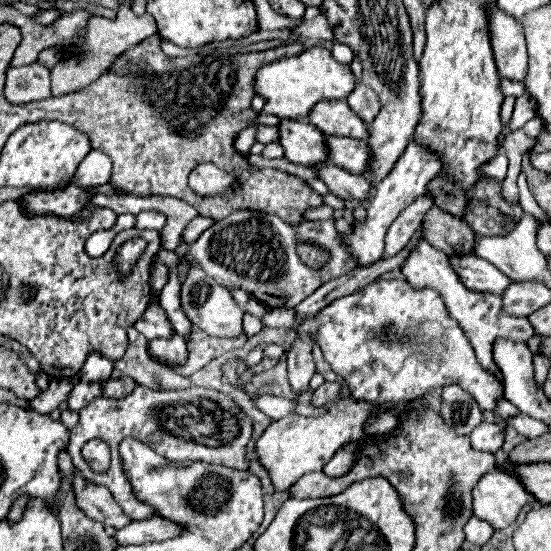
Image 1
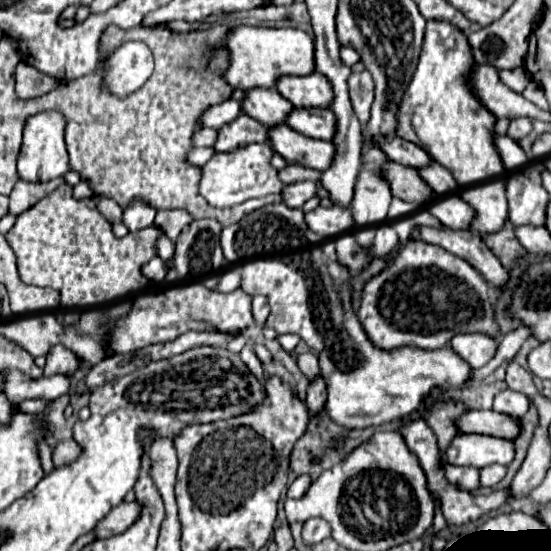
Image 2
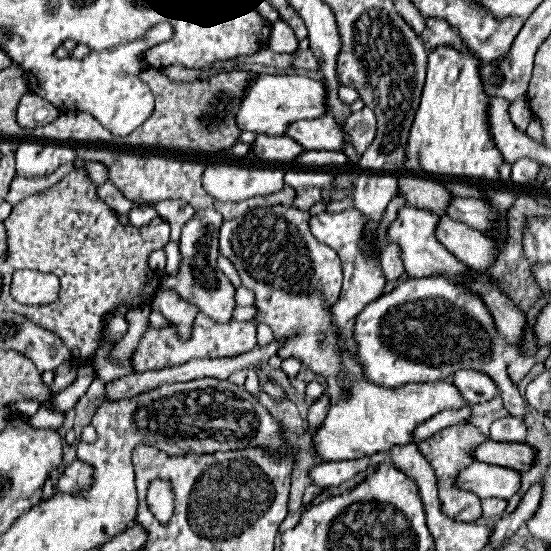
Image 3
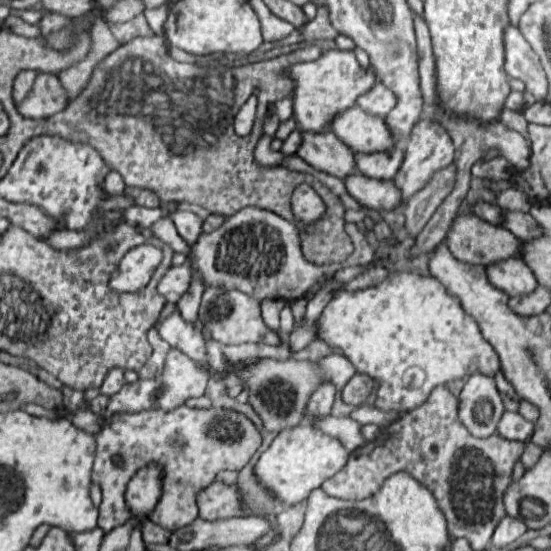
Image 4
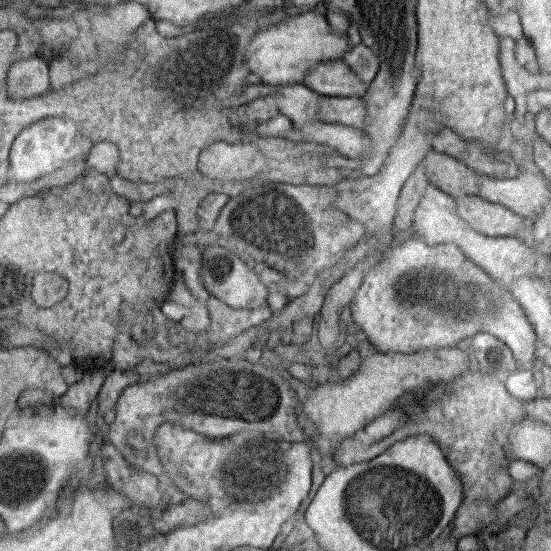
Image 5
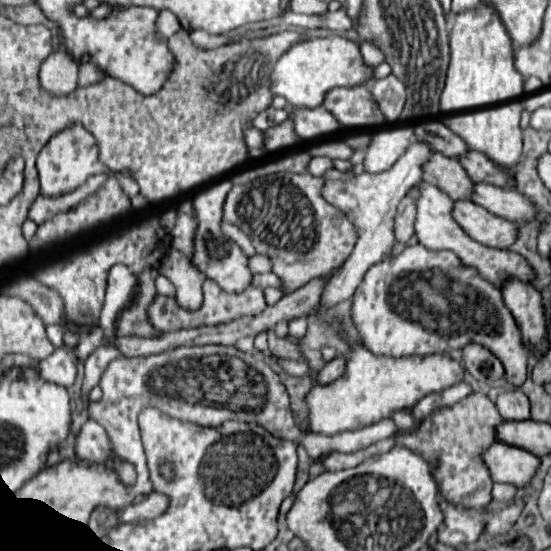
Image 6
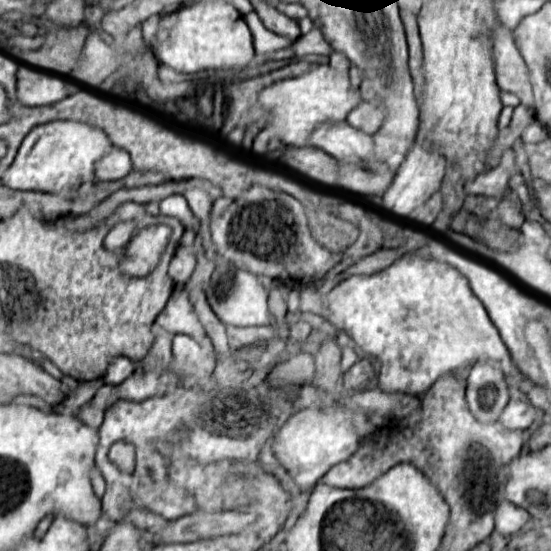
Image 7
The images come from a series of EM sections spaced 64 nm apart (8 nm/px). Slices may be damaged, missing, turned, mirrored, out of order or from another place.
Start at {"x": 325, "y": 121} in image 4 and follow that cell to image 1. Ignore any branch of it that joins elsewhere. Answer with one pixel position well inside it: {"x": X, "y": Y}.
{"x": 292, "y": 86}

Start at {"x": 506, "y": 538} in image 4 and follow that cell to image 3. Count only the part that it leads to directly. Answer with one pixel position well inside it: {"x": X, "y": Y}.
{"x": 492, "y": 507}

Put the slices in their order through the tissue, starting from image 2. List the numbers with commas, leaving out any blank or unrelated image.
2, 3, 6, 5, 1, 7, 4

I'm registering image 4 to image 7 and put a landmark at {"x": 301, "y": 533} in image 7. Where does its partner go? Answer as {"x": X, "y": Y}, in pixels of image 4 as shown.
{"x": 296, "y": 543}

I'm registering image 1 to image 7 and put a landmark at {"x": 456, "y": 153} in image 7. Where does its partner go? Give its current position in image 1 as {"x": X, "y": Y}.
{"x": 457, "y": 140}

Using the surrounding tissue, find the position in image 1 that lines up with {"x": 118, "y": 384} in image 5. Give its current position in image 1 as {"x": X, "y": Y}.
{"x": 82, "y": 395}

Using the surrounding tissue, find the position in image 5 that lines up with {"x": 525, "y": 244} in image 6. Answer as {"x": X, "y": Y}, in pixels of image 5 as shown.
{"x": 523, "y": 230}

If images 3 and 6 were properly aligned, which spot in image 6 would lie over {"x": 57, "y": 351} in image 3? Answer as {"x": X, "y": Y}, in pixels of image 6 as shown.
{"x": 57, "y": 306}

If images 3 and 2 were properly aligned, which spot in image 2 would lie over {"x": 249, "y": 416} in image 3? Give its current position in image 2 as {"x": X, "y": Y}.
{"x": 248, "y": 385}

